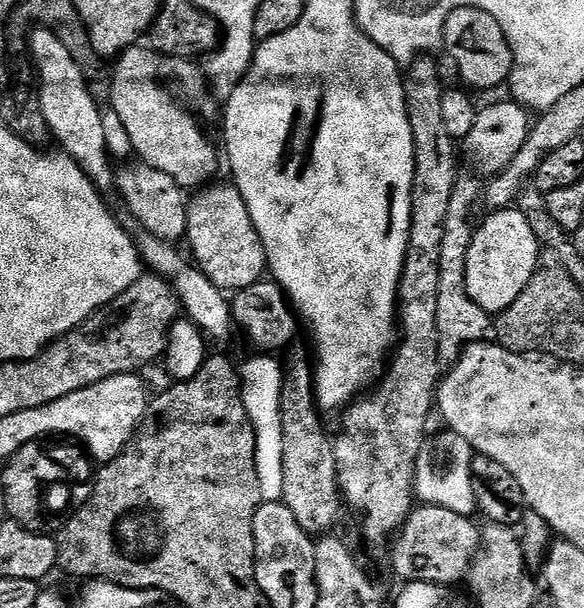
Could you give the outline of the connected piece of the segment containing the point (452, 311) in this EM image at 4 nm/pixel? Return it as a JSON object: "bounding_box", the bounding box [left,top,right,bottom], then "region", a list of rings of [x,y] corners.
{"bounding_box":[437,101,532,365],"region":[[[508,101],[508,103],[491,103],[488,107],[483,105],[479,107],[477,121],[473,121],[473,129],[469,129],[466,139],[462,140],[462,154],[463,151],[467,154],[467,163],[476,176],[471,175],[468,179],[456,178],[453,197],[449,201],[449,213],[445,217],[445,237],[441,237],[441,286],[437,289],[437,329],[439,330],[440,364],[450,365],[456,363],[463,356],[465,348],[472,347],[474,343],[488,342],[492,338],[492,316],[488,315],[485,309],[481,309],[481,305],[477,305],[477,301],[473,301],[473,297],[469,297],[469,289],[467,288],[467,258],[469,257],[469,245],[475,236],[475,227],[473,222],[471,223],[471,214],[475,211],[475,202],[477,204],[480,202],[485,190],[484,181],[488,181],[503,172],[509,165],[509,161],[513,161],[513,157],[517,157],[517,153],[521,153],[521,145],[525,145],[525,137],[529,137],[532,122],[532,112],[521,103]]]}

